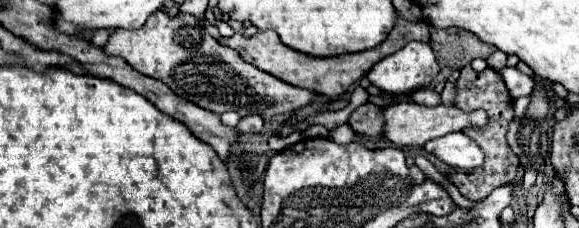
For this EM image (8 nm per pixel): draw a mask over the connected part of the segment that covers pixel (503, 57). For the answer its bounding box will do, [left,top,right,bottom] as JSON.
[487,50,507,70]

